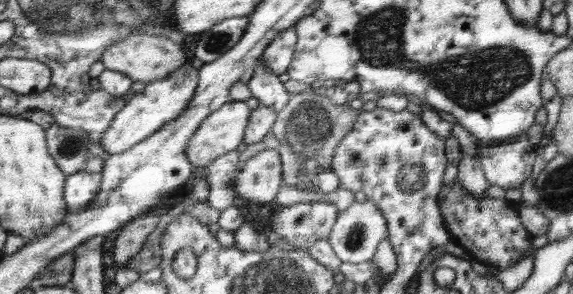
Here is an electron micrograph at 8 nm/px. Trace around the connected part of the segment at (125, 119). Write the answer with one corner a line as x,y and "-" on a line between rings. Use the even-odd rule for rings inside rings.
186,61
180,69
172,72
172,75
147,84
144,92
136,93
128,105
118,113
118,117
114,119
115,123
105,134
100,145
111,155
119,155
138,146
148,137
154,136
188,109
188,105
192,103
192,96
198,89
196,83
199,83
199,71
193,66
190,67

